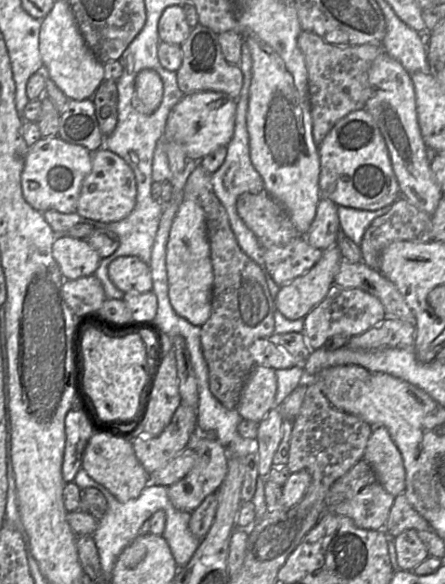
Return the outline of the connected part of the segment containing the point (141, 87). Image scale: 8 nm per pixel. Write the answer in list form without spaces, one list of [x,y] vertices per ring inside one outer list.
[[[144,69],[138,73],[135,81],[138,99],[137,110],[145,115],[154,113],[163,98],[163,82],[157,72]]]

